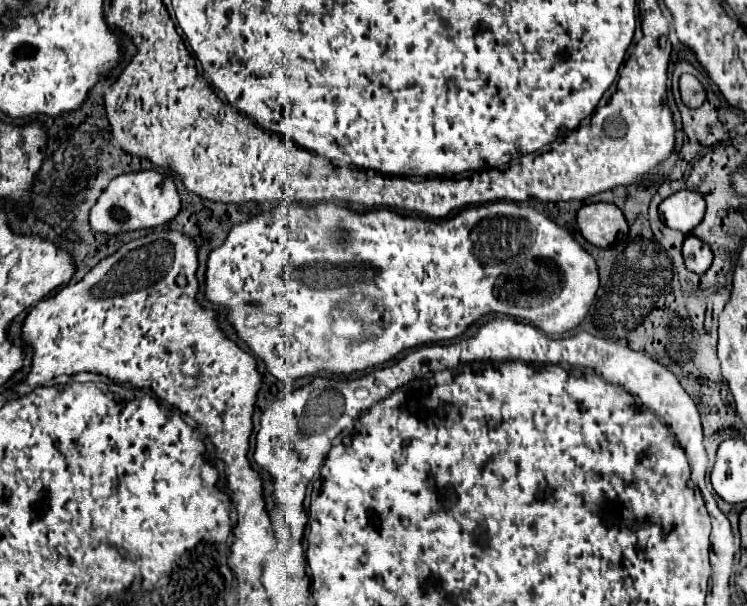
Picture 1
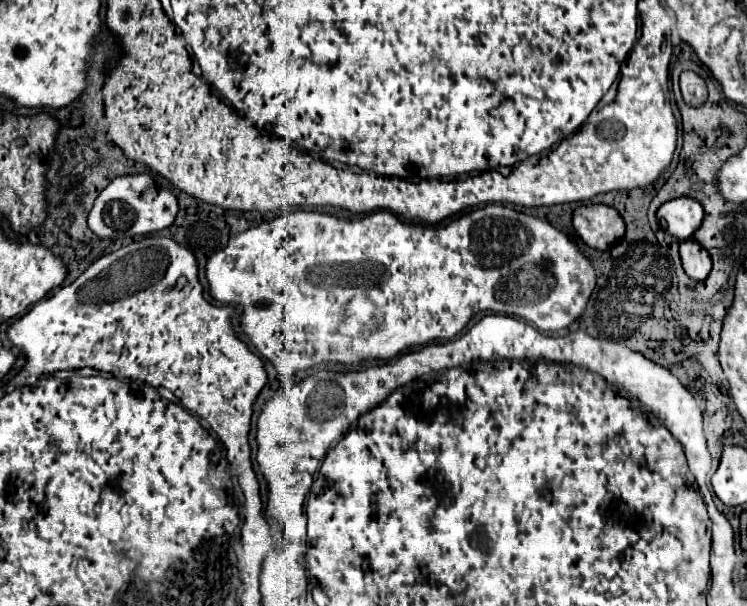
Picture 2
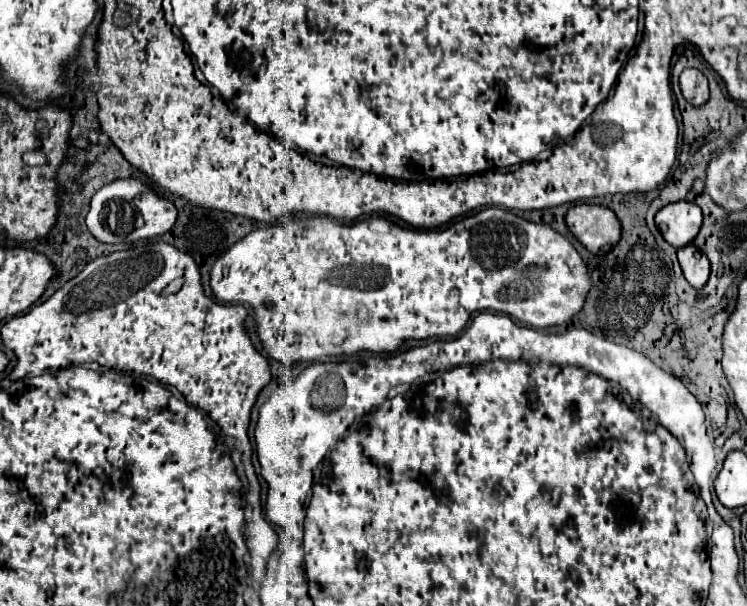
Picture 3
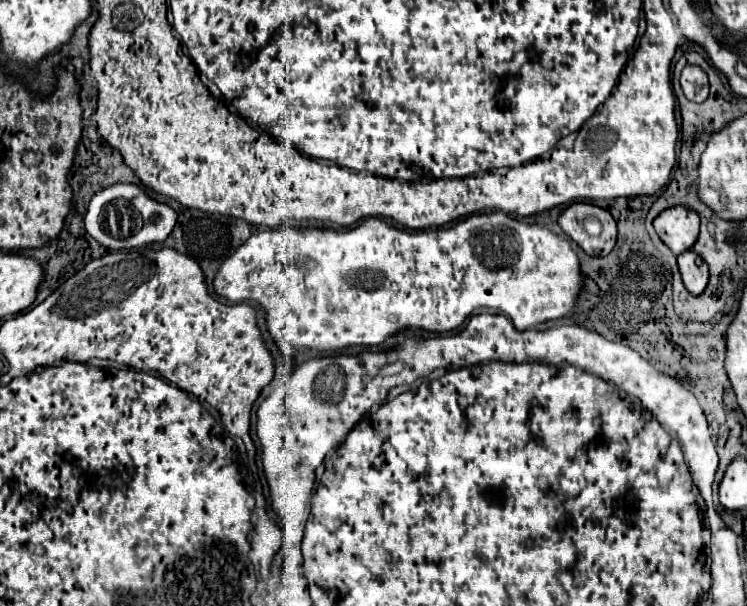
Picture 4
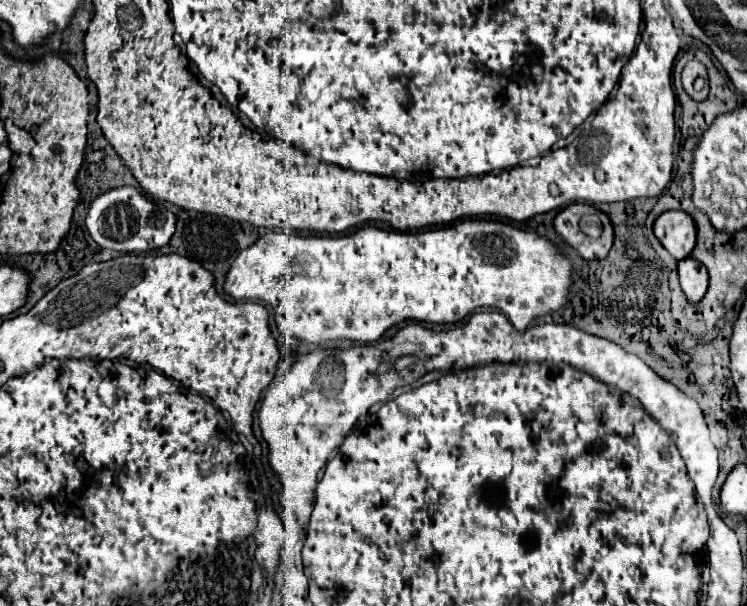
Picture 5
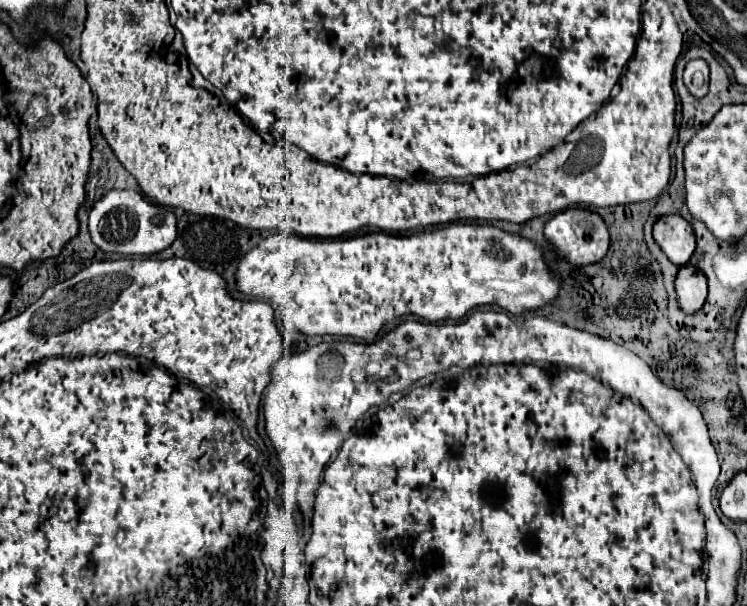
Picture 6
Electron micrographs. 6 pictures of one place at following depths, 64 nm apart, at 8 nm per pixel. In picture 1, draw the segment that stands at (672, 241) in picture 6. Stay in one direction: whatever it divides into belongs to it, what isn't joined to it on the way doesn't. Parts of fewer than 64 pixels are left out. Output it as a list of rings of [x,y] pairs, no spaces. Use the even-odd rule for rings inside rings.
[[[680,190],[660,204],[660,216],[664,224],[682,234],[690,234],[704,218],[704,200],[700,194]]]

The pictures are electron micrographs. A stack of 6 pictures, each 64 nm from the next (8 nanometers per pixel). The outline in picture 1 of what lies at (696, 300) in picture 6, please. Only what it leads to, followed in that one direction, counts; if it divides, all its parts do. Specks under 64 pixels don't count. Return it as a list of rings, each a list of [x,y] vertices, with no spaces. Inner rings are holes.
[[[692,234],[686,236],[682,244],[682,256],[686,268],[694,274],[704,274],[712,264],[712,250]]]

